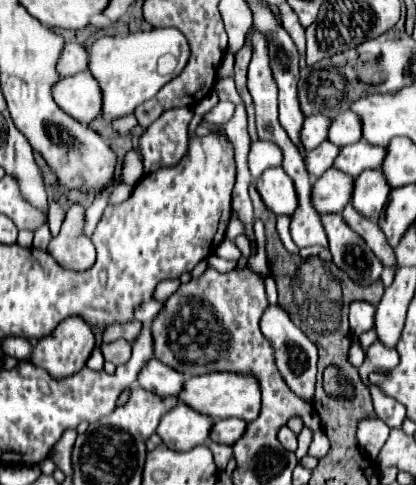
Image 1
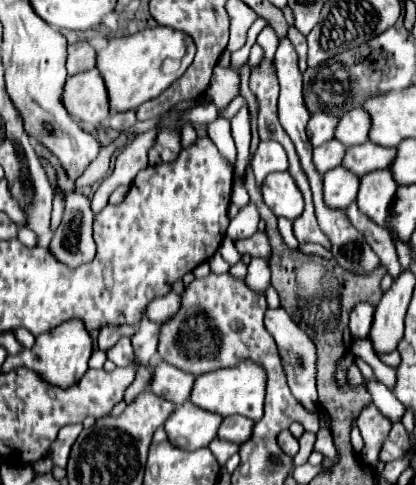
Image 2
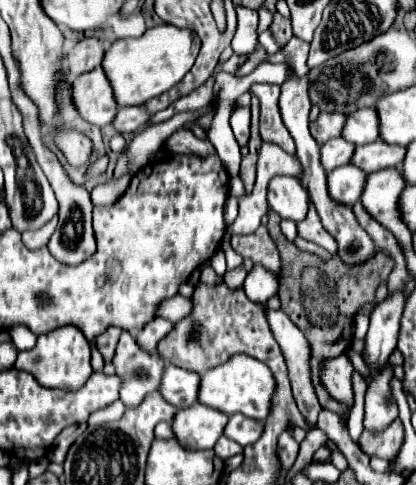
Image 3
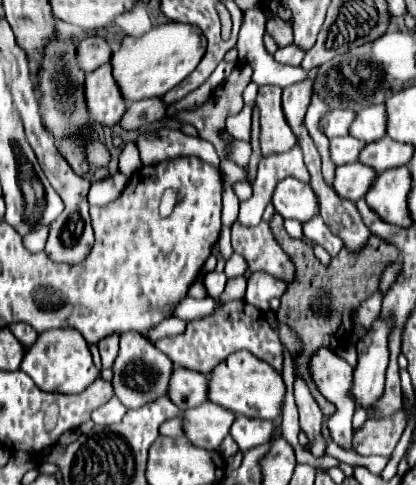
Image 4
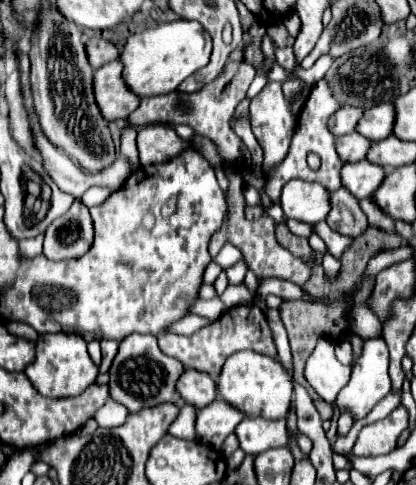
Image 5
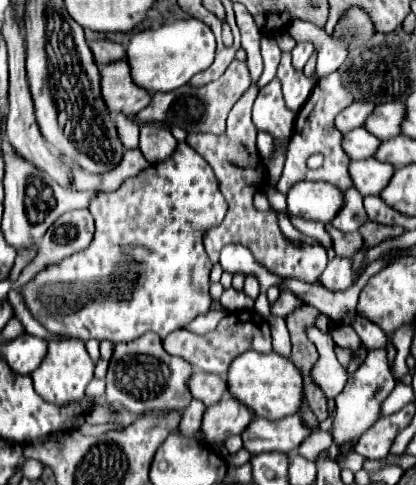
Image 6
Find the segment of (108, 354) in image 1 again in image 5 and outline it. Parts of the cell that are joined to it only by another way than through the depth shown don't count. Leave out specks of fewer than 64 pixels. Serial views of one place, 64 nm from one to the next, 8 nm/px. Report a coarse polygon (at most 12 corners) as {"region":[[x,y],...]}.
{"region":[[152,334],[120,342],[110,398],[130,412],[180,404],[180,360]]}

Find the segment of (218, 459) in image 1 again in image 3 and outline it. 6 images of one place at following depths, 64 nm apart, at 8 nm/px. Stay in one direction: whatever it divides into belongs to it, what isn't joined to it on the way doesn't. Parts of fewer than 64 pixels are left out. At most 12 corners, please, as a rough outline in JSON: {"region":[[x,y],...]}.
{"region":[[222,436],[214,446],[222,460],[242,452],[242,446]]}

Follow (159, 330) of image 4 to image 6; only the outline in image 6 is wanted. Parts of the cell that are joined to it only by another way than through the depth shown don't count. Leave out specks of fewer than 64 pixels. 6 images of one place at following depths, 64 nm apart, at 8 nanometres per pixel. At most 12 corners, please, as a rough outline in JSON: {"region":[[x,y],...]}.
{"region":[[212,310],[186,328],[196,334],[212,332],[230,310]]}

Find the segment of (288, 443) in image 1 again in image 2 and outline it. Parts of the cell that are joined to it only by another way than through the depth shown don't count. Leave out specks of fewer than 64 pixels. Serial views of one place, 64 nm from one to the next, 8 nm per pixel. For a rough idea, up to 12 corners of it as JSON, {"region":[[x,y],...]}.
{"region":[[290,430],[280,432],[278,444],[284,454],[296,456],[298,440]]}

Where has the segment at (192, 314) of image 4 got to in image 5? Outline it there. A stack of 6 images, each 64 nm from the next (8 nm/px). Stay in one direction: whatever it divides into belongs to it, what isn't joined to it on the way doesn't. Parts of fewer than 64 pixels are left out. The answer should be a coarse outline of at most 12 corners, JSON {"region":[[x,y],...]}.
{"region":[[220,298],[200,300],[190,314],[218,320],[226,306]]}

